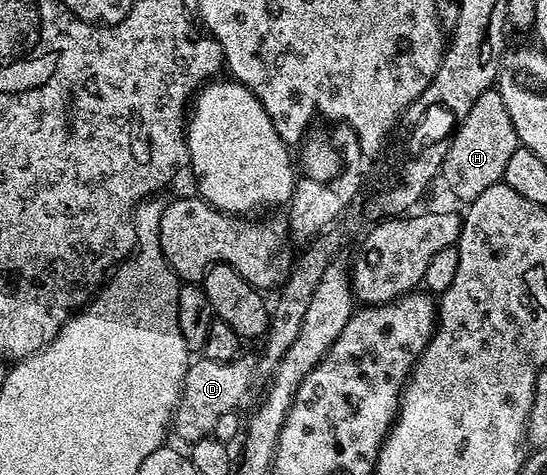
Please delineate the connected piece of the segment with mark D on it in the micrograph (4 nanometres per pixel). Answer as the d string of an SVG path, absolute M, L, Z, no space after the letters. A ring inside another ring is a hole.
M205 356L190 363L183 381L183 399L175 409L173 434L184 444L190 444L202 438L214 435L218 418L230 410L238 411L243 397L251 390L251 381L257 378L257 362L254 357L240 356L231 362L209 360Z

